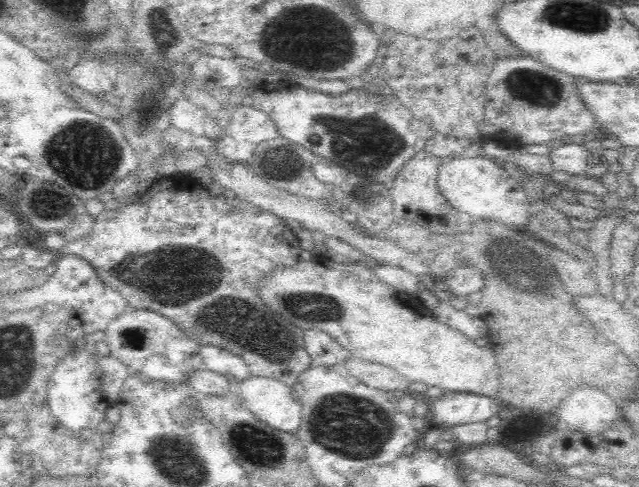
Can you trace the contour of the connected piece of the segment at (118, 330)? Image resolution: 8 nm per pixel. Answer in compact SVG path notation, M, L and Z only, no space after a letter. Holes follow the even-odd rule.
M127 307L119 316L109 322L105 330L103 344L113 348L113 356L119 358L123 364L143 364L151 362L153 366L129 366L131 372L143 372L151 378L161 378L164 382L183 382L185 374L201 366L201 358L197 356L199 344L189 340L184 332L181 332L171 320L167 320L160 313L151 312L149 309L132 309ZM135 368L135 370L133 370Z

